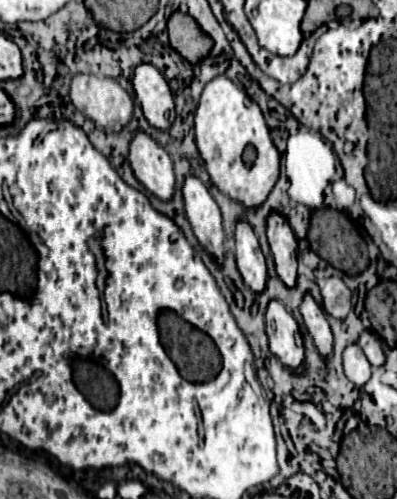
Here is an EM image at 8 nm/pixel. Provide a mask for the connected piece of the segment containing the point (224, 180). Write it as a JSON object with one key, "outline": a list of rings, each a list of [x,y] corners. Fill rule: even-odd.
{"outline":[[[218,75],[202,91],[194,115],[194,127],[196,145],[212,183],[246,209],[258,209],[268,199],[280,175],[280,155],[270,139],[270,131],[260,107],[242,91],[242,87],[234,85],[224,75]],[[246,145],[254,145],[258,153],[250,169],[242,161],[242,151]]]}

